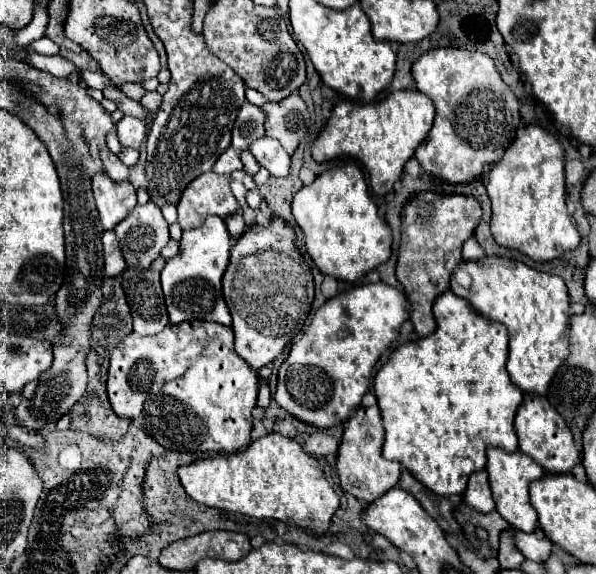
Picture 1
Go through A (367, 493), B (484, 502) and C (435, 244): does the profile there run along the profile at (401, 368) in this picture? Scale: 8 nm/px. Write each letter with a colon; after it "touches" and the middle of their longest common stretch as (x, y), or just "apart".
A: touches (383, 440)
B: touches (468, 479)
C: touches (434, 315)

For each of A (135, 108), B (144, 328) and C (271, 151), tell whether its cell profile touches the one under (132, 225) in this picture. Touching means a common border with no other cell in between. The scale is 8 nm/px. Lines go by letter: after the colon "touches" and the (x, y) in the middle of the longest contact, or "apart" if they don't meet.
A: apart
B: touches (146, 266)
C: apart

